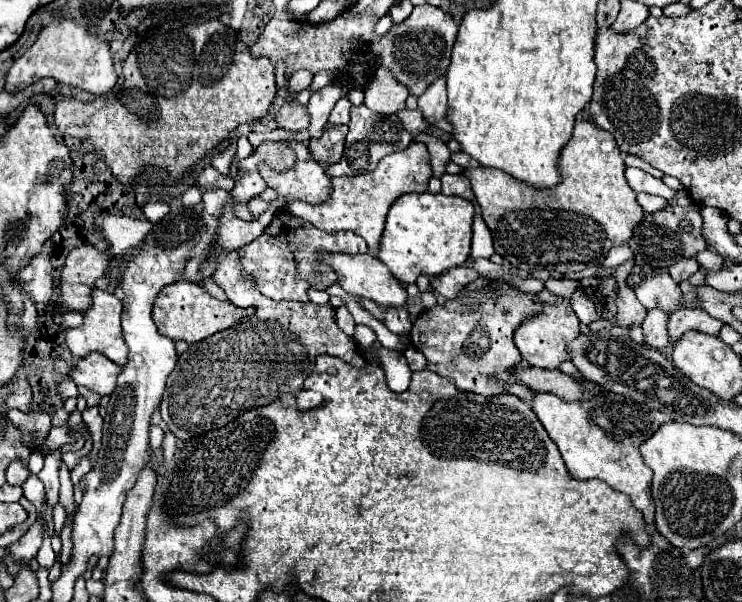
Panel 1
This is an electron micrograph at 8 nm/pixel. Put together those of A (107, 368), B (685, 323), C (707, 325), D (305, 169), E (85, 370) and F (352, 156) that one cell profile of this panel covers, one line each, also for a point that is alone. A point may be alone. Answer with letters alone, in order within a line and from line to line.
A E
B C
D
F

